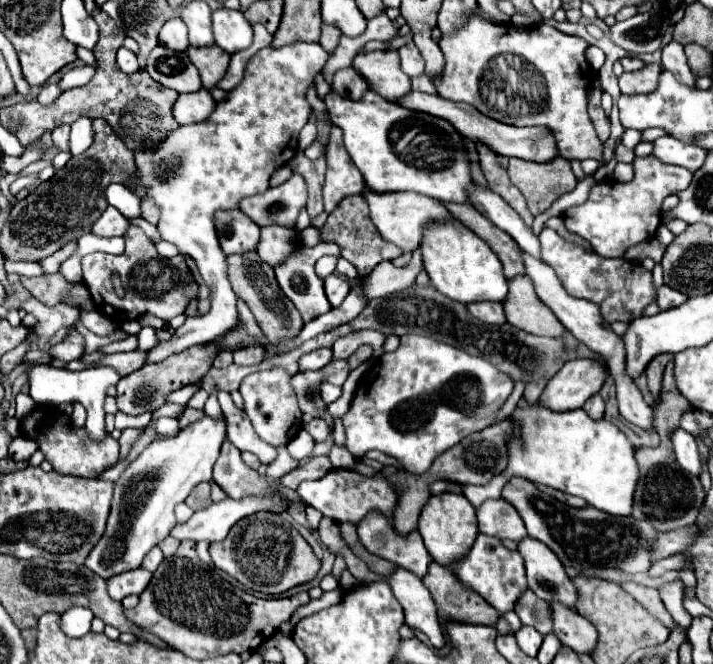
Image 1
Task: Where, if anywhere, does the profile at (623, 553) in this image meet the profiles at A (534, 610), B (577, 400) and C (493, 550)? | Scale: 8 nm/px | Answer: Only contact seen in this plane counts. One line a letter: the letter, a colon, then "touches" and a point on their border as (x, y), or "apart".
A: apart
B: apart
C: apart

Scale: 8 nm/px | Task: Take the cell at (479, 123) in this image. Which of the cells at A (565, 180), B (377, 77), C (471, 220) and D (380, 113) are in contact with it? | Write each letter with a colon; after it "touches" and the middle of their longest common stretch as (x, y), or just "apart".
A: touches (533, 161)
B: touches (404, 95)
C: apart
D: touches (431, 115)

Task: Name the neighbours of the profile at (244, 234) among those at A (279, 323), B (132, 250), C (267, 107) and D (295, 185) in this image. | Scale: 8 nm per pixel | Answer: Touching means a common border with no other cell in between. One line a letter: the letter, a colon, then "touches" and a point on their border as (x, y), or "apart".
A: touches (241, 253)
B: apart
C: touches (215, 229)
D: touches (249, 217)

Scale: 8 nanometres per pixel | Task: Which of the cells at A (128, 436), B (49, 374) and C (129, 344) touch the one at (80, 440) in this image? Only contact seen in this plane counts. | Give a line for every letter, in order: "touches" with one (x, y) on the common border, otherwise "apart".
A: touches (119, 449)
B: touches (91, 439)
C: apart

